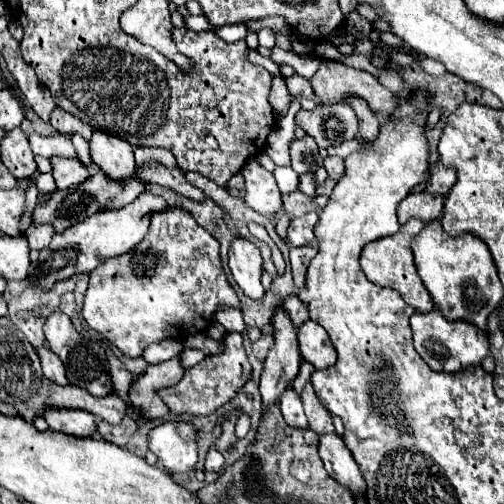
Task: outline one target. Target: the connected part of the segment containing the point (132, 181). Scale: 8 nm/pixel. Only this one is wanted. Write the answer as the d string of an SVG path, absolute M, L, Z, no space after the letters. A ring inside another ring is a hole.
M98 172L98 174L90 176L82 184L76 184L76 186L70 186L70 188L64 188L64 190L56 190L48 204L38 206L34 210L34 220L36 222L54 224L56 232L62 232L62 230L70 228L74 222L80 222L80 220L84 220L84 218L88 218L92 214L98 214L98 212L104 212L104 210L112 210L112 208L122 208L122 206L130 204L144 190L146 190L146 186L138 178L128 178L126 182L114 182L106 174Z

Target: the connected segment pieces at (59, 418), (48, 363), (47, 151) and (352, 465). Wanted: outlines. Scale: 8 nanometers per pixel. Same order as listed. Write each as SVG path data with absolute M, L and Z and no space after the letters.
M46 408L44 418L52 430L66 432L78 438L88 438L96 432L96 422L90 412L74 408Z
M42 348L42 350L38 350L38 356L40 356L40 362L42 362L42 372L44 372L44 376L48 380L52 380L52 382L56 382L60 386L70 386L64 364L52 350Z
M54 132L50 136L40 136L40 134L30 134L30 146L32 152L44 158L52 156L64 156L64 158L76 158L78 152L70 140L70 134L60 134Z
M322 434L318 448L320 448L322 462L326 466L326 472L338 484L346 486L352 492L352 496L364 496L366 494L364 476L354 456L342 442L342 438L338 434Z

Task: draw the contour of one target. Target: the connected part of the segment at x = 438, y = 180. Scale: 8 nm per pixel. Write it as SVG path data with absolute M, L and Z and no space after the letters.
M436 162L430 170L426 192L430 194L446 194L456 182L456 170L452 166L442 166L442 162Z

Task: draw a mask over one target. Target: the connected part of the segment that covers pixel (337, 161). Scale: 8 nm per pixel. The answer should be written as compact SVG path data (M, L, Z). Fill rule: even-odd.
M326 156L324 158L324 168L328 170L328 176L338 182L344 176L344 160L340 156Z

